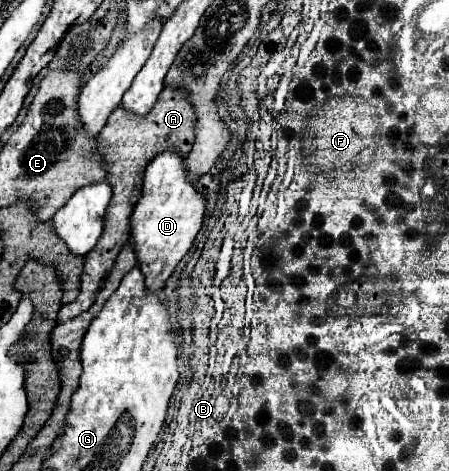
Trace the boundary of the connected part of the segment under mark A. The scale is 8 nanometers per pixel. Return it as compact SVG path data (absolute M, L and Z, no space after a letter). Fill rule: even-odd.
M165 87L157 103L147 115L135 115L127 111L123 105L119 105L109 115L109 121L101 129L97 143L99 143L99 151L105 155L105 165L109 171L107 181L113 187L113 199L111 199L111 205L107 207L103 237L99 237L99 245L95 245L95 249L91 249L91 253L87 253L85 257L85 269L81 273L81 293L73 303L61 305L59 321L67 321L69 317L79 315L93 305L97 293L105 283L105 277L113 269L113 263L121 247L131 237L131 213L141 197L143 173L147 163L157 153L171 149L171 145L177 145L177 149L183 155L187 155L195 141L195 123L197 123L197 111L193 103L187 99L187 95L181 89L175 89L175 87Z

